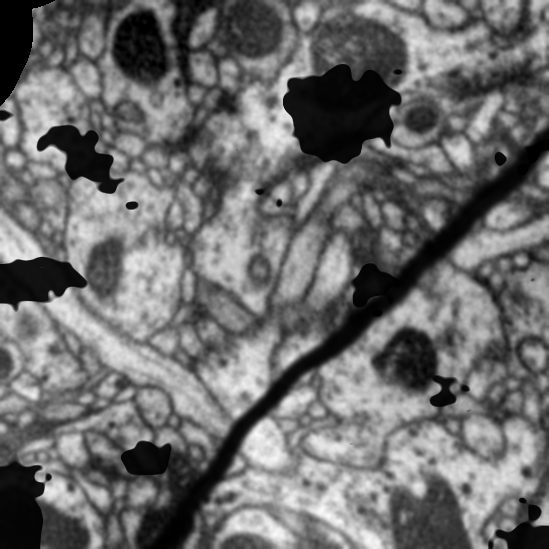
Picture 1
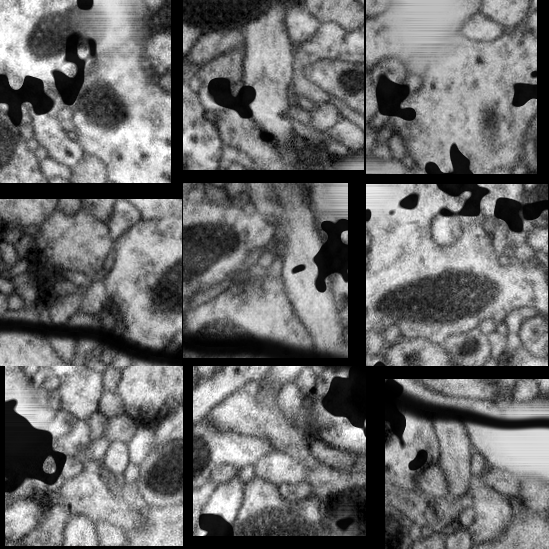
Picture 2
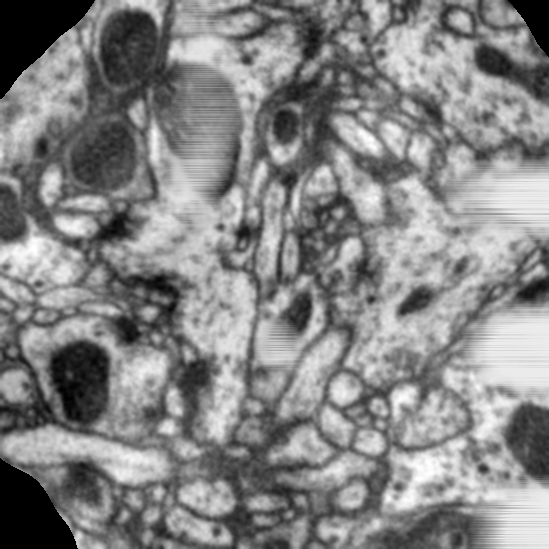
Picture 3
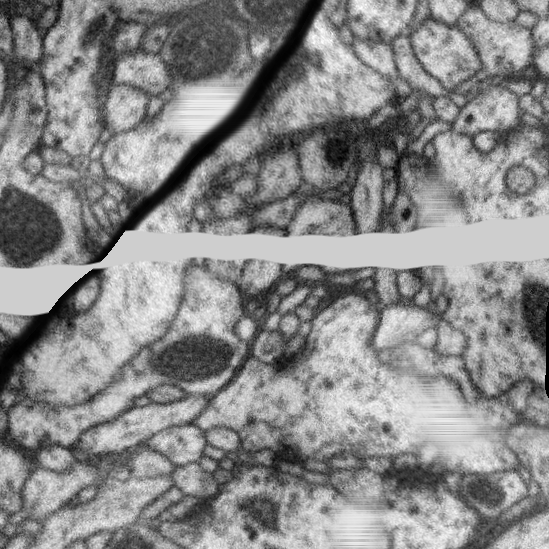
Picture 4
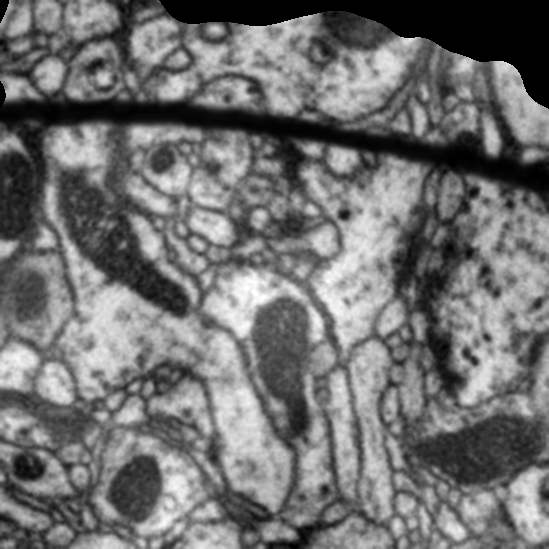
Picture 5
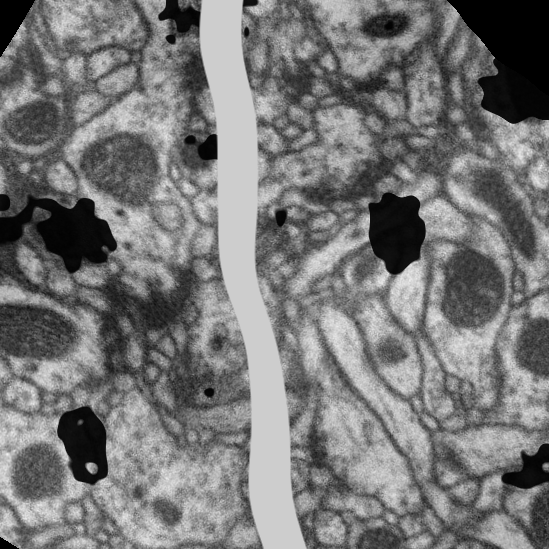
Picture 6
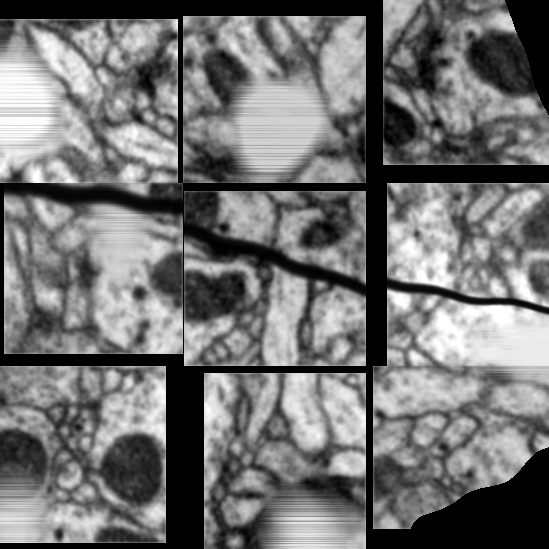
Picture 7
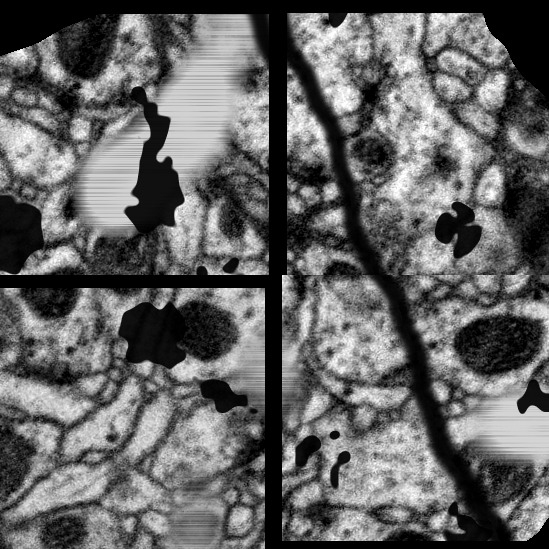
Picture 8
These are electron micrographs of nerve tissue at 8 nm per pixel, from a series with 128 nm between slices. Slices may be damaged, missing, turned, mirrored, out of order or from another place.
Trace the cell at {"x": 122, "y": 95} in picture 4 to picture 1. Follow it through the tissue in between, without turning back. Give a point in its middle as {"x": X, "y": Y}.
{"x": 202, "y": 66}

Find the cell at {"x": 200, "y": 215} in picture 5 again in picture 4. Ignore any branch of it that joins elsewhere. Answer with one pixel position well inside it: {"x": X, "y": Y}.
{"x": 264, "y": 270}

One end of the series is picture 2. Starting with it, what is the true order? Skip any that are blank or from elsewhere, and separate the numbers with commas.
2, 7, 8, 6, 1, 3, 4, 5

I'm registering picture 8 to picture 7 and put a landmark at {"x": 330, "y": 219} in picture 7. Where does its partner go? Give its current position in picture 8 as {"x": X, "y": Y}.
{"x": 212, "y": 194}

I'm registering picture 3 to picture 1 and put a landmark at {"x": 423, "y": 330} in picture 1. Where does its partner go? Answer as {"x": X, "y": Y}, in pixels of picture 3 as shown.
{"x": 433, "y": 272}

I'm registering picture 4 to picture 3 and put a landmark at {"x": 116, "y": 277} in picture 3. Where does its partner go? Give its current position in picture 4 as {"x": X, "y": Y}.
{"x": 113, "y": 170}

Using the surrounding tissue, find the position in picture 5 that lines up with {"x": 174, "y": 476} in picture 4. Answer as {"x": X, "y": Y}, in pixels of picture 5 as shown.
{"x": 402, "y": 392}

